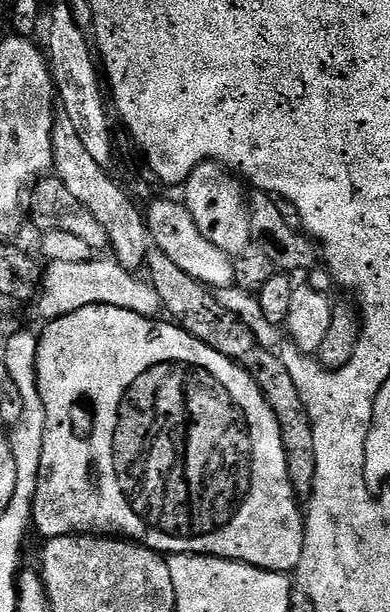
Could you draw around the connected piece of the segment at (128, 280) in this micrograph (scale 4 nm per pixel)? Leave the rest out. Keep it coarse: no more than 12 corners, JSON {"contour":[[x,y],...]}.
{"contour":[[116,260],[50,261],[45,319],[92,305],[156,318],[161,296]]}

